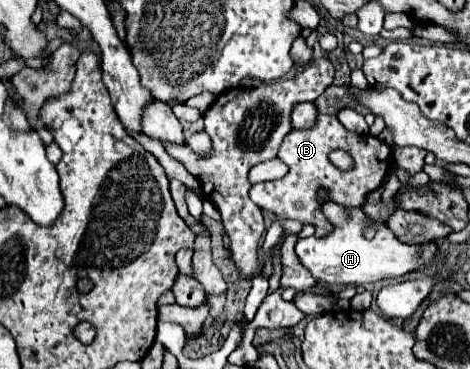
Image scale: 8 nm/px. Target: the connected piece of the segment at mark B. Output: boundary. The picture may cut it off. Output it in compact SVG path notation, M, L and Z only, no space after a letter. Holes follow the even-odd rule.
M318 114L316 122L308 130L292 130L278 152L278 158L290 166L290 172L272 182L260 182L254 184L250 190L252 202L256 202L260 208L272 212L274 216L286 220L298 220L302 224L312 224L316 228L316 236L324 236L332 230L332 222L324 218L322 212L322 200L318 198L318 190L328 190L332 202L344 206L344 208L356 208L366 202L366 194L378 190L384 184L384 178L392 164L392 152L390 146L386 146L382 140L370 136L370 134L354 134L346 130L336 116ZM334 148L344 148L352 154L356 166L348 172L340 172L328 162L328 154Z

